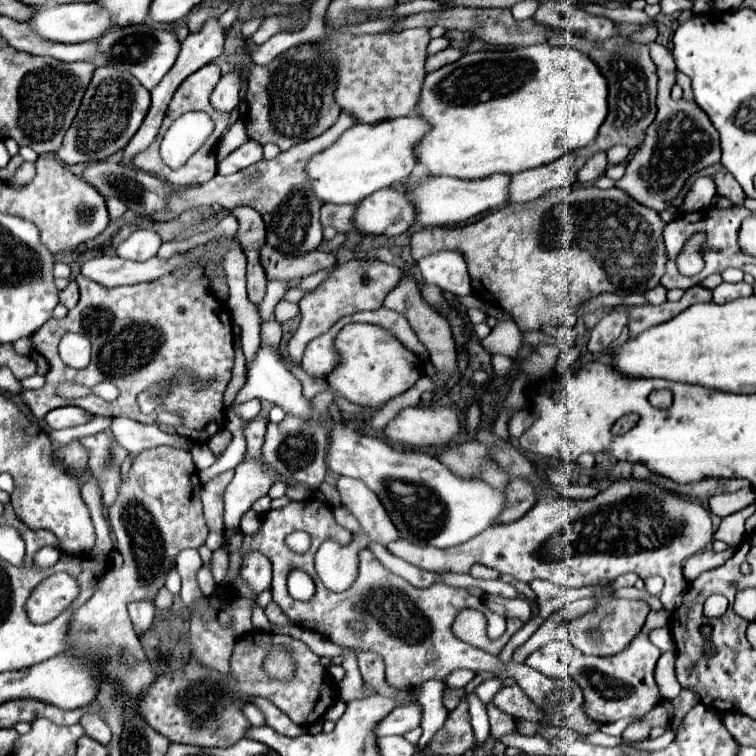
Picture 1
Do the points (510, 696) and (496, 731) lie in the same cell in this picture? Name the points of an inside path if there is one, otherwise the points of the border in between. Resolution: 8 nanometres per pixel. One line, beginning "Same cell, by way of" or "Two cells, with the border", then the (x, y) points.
Two cells, with the border (492, 703), (493, 705), (496, 705), (497, 707), (499, 707), (499, 709), (502, 709), (503, 711), (505, 711), (505, 713), (508, 713), (516, 719)

